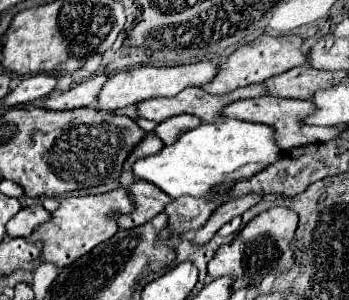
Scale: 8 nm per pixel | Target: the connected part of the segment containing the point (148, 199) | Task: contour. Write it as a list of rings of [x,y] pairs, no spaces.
[[[145,181],[133,183],[127,191],[129,191],[129,195],[133,199],[135,209],[131,213],[127,213],[127,215],[113,213],[113,217],[115,217],[115,221],[117,221],[117,225],[121,229],[133,229],[137,225],[143,225],[143,223],[151,221],[171,201],[169,195],[161,193],[161,189],[157,189],[155,185],[149,185]]]

